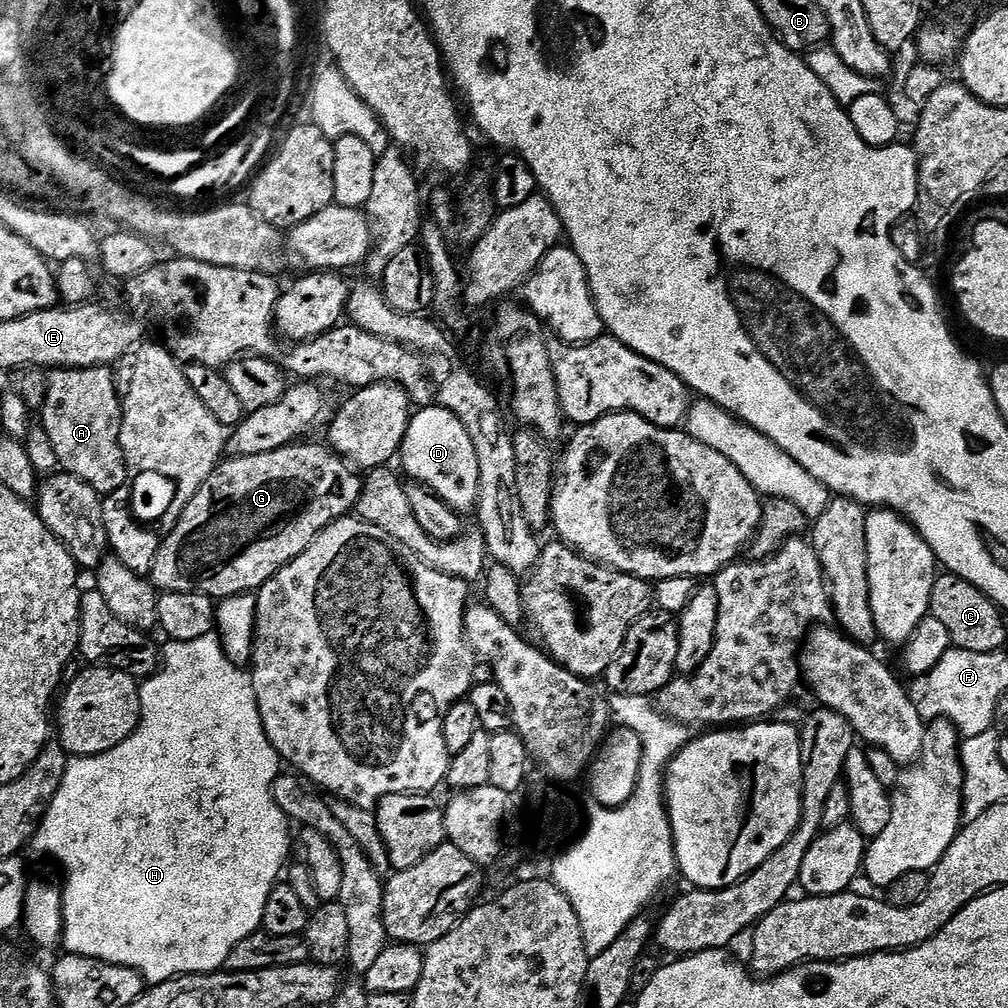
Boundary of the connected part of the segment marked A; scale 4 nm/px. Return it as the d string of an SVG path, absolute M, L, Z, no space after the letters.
M108 366L99 368L54 368L48 372L48 389L46 402L42 409L42 426L46 434L50 434L50 443L54 445L54 454L58 454L58 462L63 471L72 476L82 478L86 486L94 486L101 497L108 496L114 490L125 487L129 483L130 469L124 460L124 451L120 445L122 430L121 389L116 387L113 369Z

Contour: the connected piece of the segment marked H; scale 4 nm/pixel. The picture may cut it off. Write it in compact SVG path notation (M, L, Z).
M216 634L194 638L194 642L173 640L165 645L159 669L140 684L140 725L130 734L130 738L126 738L126 742L102 754L69 759L62 786L58 786L58 794L54 794L35 831L35 835L40 836L41 850L64 867L63 951L73 956L126 966L143 976L149 985L195 972L219 972L238 942L261 931L266 898L270 898L270 890L281 879L286 868L284 859L288 856L290 827L288 816L280 809L278 802L274 802L272 787L277 776L281 775L282 761L262 726L251 671L245 670L224 653L219 635Z

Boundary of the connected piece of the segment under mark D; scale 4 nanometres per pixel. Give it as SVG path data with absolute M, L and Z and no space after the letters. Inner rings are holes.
M424 406L417 412L409 419L400 442L398 460L404 463L403 475L408 475L409 481L432 489L435 496L461 514L467 513L467 508L475 509L479 498L478 459L462 422L450 414L450 410L439 406Z

